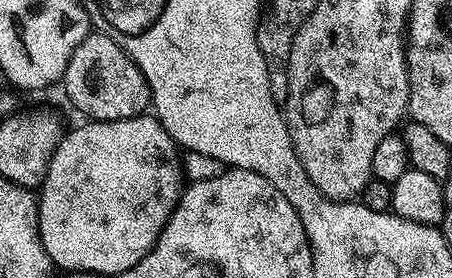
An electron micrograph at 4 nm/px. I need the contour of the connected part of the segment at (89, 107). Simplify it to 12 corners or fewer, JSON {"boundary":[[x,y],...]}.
{"boundary":[[92,31],[61,78],[92,121],[140,116],[145,75],[109,35]]}

